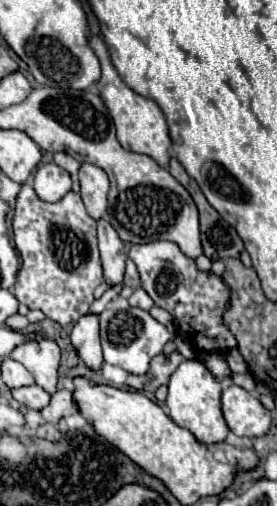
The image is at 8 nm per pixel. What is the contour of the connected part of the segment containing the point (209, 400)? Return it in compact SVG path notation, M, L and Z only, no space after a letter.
M184 360L168 382L166 406L170 410L170 418L178 426L188 428L204 444L222 442L228 434L228 426L220 410L220 392L222 392L222 384L212 376L212 372L206 368L204 362Z

